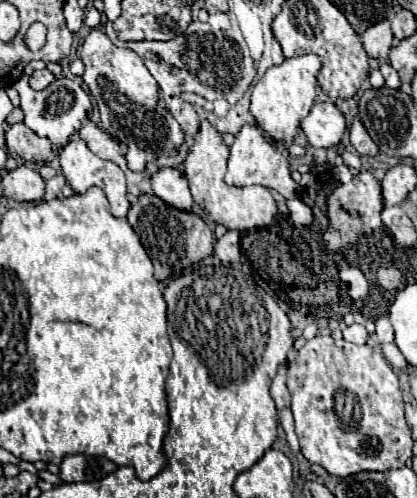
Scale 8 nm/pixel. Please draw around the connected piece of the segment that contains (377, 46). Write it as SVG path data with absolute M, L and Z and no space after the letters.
M384 19L372 27L368 27L362 35L362 45L368 53L368 57L374 57L378 61L388 59L390 45L392 45L392 31L390 31L390 21Z

